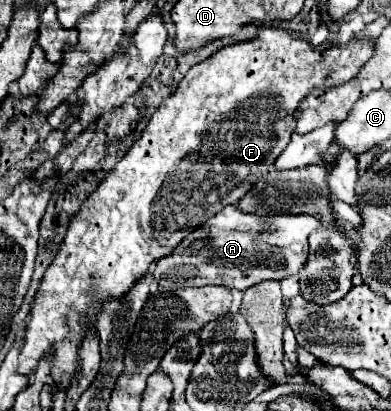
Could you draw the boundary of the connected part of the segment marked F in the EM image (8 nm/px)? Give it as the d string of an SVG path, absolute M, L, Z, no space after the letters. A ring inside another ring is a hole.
M261 25L259 31L257 31L257 37L255 39L249 39L249 41L239 41L239 43L233 43L233 45L227 45L227 47L221 47L217 53L213 53L211 57L207 57L205 61L193 65L187 75L181 79L179 87L159 105L159 109L153 113L151 121L147 123L147 127L143 129L141 137L133 143L133 147L127 151L127 155L119 161L119 165L115 165L115 169L111 169L111 173L107 173L107 177L101 181L99 189L95 189L95 193L91 193L89 201L79 209L79 213L71 219L69 223L69 231L61 243L61 249L57 253L57 257L53 259L51 267L45 271L45 277L41 281L41 287L35 295L35 305L31 309L31 321L27 323L27 333L25 333L25 345L19 353L19 371L29 375L39 359L43 359L43 353L49 349L49 345L55 345L57 349L57 355L53 357L53 367L51 367L51 375L57 383L57 387L61 387L61 375L67 373L69 379L71 375L79 369L77 367L77 347L79 347L79 341L83 339L83 333L85 333L85 321L83 317L89 317L89 309L93 307L95 311L99 309L99 303L103 297L121 297L127 289L131 289L131 285L139 279L139 275L143 275L151 261L157 261L159 257L171 253L171 249L183 239L187 237L189 231L197 229L199 225L203 225L205 221L209 221L213 215L217 215L225 205L233 205L237 203L251 187L255 181L261 179L261 175L265 175L267 171L273 169L273 163L275 159L279 157L279 153L287 147L289 143L289 137L295 129L295 123L293 123L293 113L295 109L299 107L299 101L303 97L307 97L307 93L311 93L311 89L315 87L333 87L333 85L341 85L345 81L349 81L351 77L355 77L359 73L359 69L371 59L373 55L373 49L375 49L375 41L373 39L359 39L359 37L353 37L351 41L347 41L347 45L329 45L327 49L319 49L315 45L309 43L309 39L303 37L303 33L297 33L297 31L291 31L291 29L281 29L281 27L275 27L275 25ZM339 65L349 65L349 75L343 71L339 71L337 67Z

